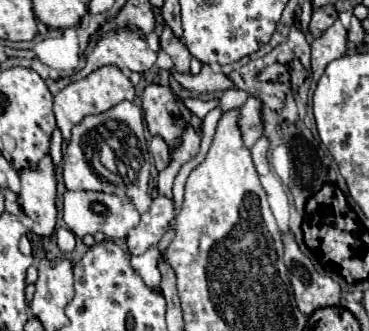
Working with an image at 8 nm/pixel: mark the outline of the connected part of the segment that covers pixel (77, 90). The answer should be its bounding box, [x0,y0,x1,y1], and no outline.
[54,67,134,143]

